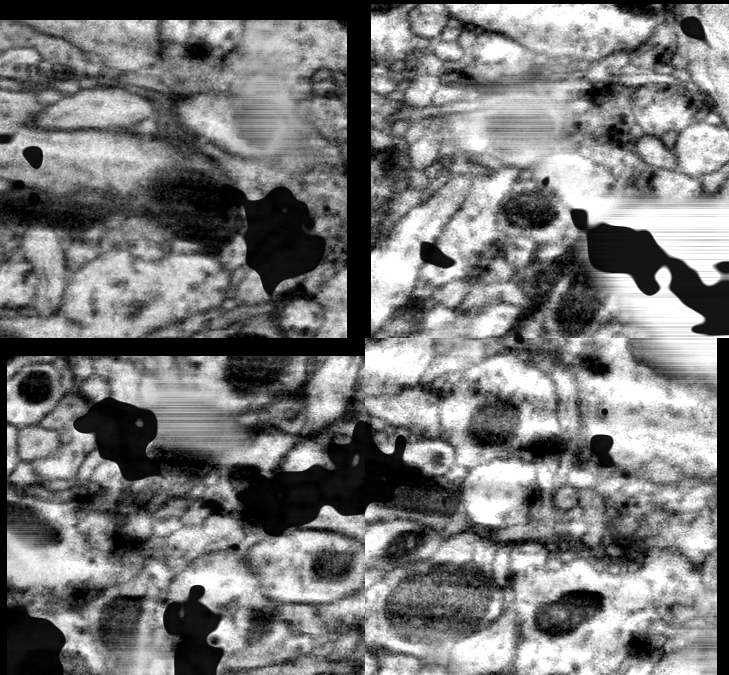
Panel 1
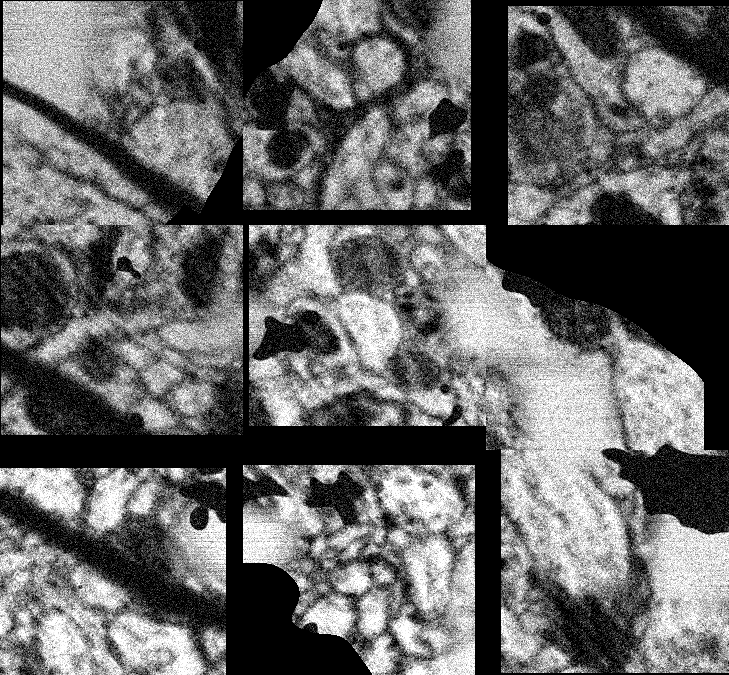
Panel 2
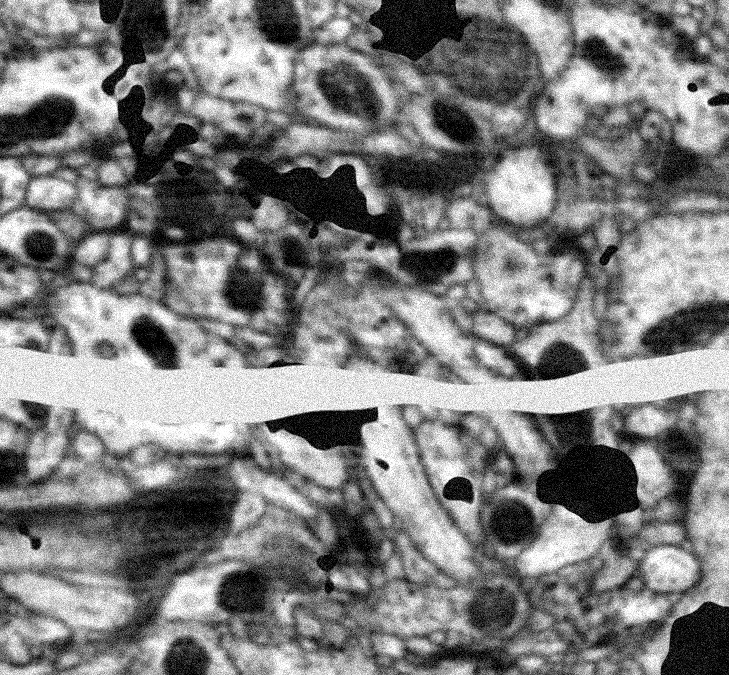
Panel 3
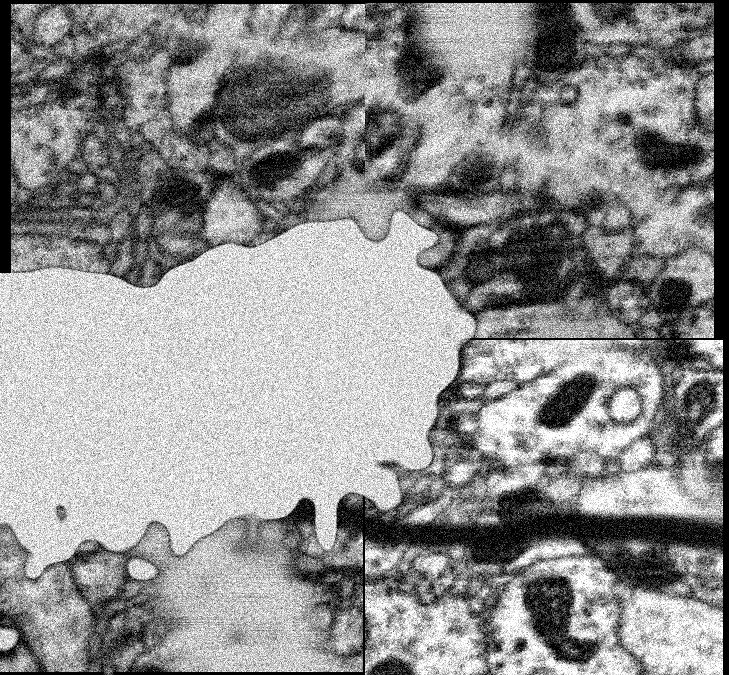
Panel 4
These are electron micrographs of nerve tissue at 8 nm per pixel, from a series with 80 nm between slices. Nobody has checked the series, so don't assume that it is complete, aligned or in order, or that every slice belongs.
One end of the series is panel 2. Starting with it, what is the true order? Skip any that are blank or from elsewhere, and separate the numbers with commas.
2, 1, 3, 4

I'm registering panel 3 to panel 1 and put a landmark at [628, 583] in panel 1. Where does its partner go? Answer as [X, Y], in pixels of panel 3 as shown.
[662, 99]

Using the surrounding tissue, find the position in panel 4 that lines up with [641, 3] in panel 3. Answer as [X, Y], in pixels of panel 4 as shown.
[107, 39]

